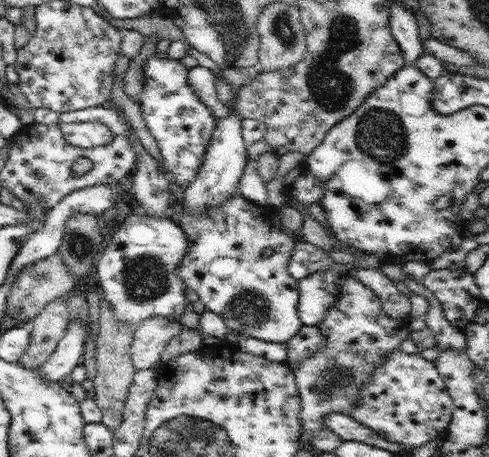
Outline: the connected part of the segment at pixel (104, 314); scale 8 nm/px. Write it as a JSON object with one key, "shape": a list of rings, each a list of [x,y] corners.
{"shape":[[[101,300],[98,335],[96,336],[96,348],[94,356],[96,359],[97,374],[93,379],[94,400],[97,402],[102,413],[103,422],[113,433],[122,425],[123,408],[128,396],[129,386],[133,383],[133,378],[137,369],[131,361],[131,342],[135,334],[135,325],[125,325],[117,321],[115,313],[111,311],[109,303]]]}

